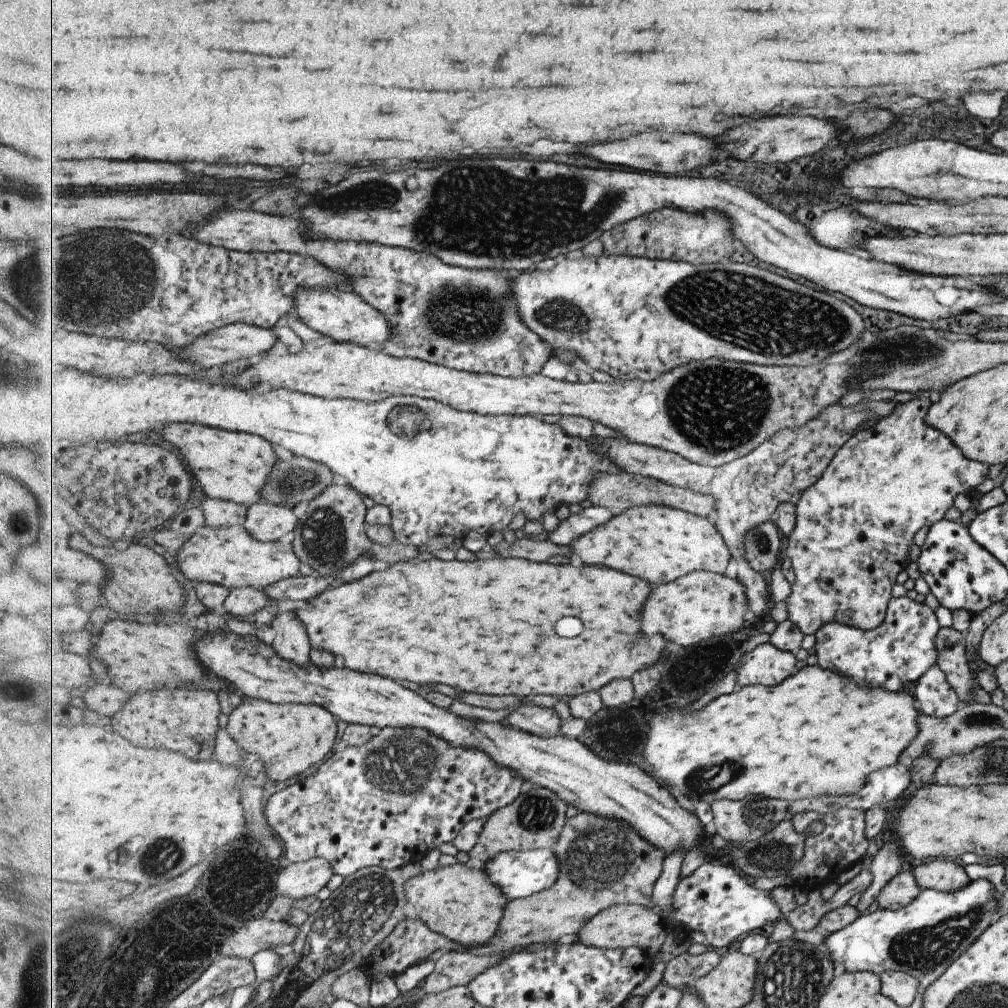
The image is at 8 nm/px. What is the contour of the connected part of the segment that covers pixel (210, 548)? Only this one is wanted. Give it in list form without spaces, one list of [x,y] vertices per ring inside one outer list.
[[[207,525],[198,530],[176,552],[181,572],[189,580],[199,583],[216,583],[229,589],[254,587],[266,589],[281,580],[302,576],[301,554],[292,539],[278,542],[260,542],[245,526],[214,528]]]

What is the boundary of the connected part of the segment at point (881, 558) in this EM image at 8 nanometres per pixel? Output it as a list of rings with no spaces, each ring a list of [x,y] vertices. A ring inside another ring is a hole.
[[[916,392],[914,398],[906,403],[898,403],[894,408],[894,412],[890,412],[888,416],[880,419],[873,428],[862,429],[854,435],[846,448],[842,448],[842,452],[838,452],[838,460],[834,460],[834,464],[830,465],[830,472],[826,472],[826,476],[822,476],[822,480],[818,479],[818,484],[814,483],[808,491],[802,495],[802,500],[798,506],[798,524],[794,532],[788,537],[789,543],[787,554],[793,563],[795,571],[795,583],[793,584],[793,593],[787,600],[787,608],[789,609],[789,619],[794,620],[804,634],[815,634],[822,626],[828,623],[838,622],[840,624],[848,624],[862,628],[862,630],[872,630],[879,624],[882,624],[886,616],[888,603],[893,597],[891,590],[896,582],[896,576],[907,568],[910,563],[909,554],[910,546],[914,544],[914,534],[923,526],[929,528],[936,524],[939,520],[944,519],[944,514],[953,506],[954,498],[958,494],[972,495],[975,489],[982,484],[984,478],[988,477],[988,465],[982,464],[975,460],[968,460],[966,456],[958,450],[955,444],[949,438],[946,438],[942,432],[930,428],[926,424],[925,416],[932,404],[930,400],[930,392]]]

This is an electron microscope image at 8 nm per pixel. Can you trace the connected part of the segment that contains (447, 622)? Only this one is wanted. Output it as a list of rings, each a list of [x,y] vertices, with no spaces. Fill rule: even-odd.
[[[496,557],[486,560],[476,560],[476,562],[462,562],[462,560],[452,560],[446,562],[440,558],[430,560],[399,561],[390,564],[385,571],[376,571],[366,578],[343,584],[334,590],[327,590],[312,600],[312,608],[297,610],[298,618],[306,624],[313,648],[318,650],[328,650],[334,652],[336,656],[346,658],[345,666],[362,672],[374,672],[382,676],[390,676],[398,682],[416,682],[416,684],[448,684],[454,688],[460,688],[464,692],[480,692],[480,694],[520,694],[525,696],[540,696],[540,694],[549,694],[552,696],[577,697],[592,691],[601,691],[602,688],[612,684],[614,680],[633,679],[638,672],[654,668],[661,664],[659,660],[663,657],[664,650],[669,645],[668,642],[675,642],[677,646],[690,646],[690,644],[701,643],[714,636],[735,636],[739,638],[755,621],[752,618],[750,607],[749,589],[746,588],[746,582],[737,578],[730,578],[726,574],[710,571],[694,571],[689,575],[683,576],[682,580],[676,580],[670,584],[664,583],[664,586],[658,588],[658,592],[652,594],[650,582],[640,580],[638,576],[622,574],[612,568],[604,568],[600,565],[585,565],[584,567],[574,566],[574,564],[553,564],[544,562],[536,564],[532,560],[520,558]],[[564,616],[578,616],[584,620],[586,630],[578,638],[562,638],[556,632],[556,622],[560,622]]]

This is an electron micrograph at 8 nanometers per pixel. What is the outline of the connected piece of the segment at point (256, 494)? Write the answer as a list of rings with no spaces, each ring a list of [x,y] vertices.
[[[194,422],[170,424],[161,432],[162,438],[190,461],[190,468],[208,497],[234,500],[248,508],[264,499],[264,488],[280,462],[279,449],[266,437]]]

